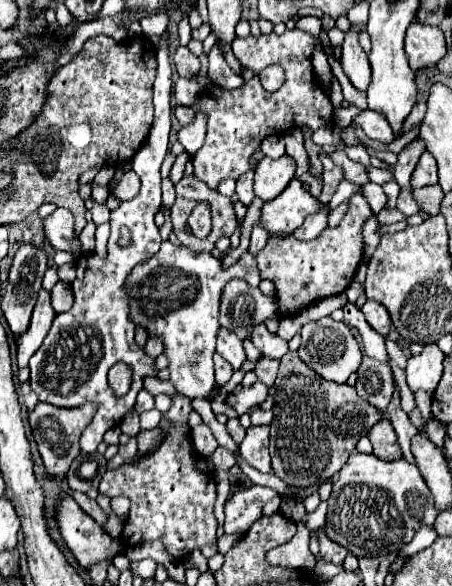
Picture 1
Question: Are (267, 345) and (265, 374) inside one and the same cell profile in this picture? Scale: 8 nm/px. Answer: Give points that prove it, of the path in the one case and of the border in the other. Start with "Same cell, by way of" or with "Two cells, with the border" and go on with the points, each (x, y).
Two cells, with the border (262, 357), (269, 357), (280, 360)

